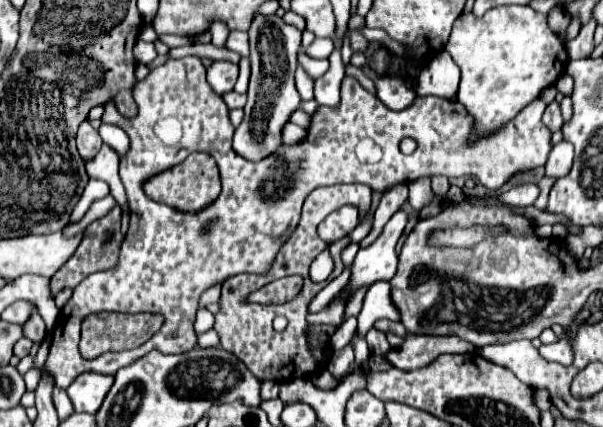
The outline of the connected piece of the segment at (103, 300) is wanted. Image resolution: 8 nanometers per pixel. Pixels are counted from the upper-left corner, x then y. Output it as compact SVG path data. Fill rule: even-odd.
M199 57L169 59L135 85L133 97L137 103L135 117L123 117L113 103L105 105L103 115L105 123L125 129L131 141L129 151L121 157L119 165L119 175L129 197L131 223L121 245L119 263L113 269L83 279L59 313L45 365L47 371L55 375L55 385L61 389L67 389L83 371L115 375L119 369L155 349L161 353L191 351L197 343L193 321L201 293L227 277L267 271L271 259L275 259L275 251L283 245L277 243L277 239L285 235L287 229L295 229L305 197L321 185L363 183L373 191L387 191L387 187L393 187L395 183L447 175L447 179L473 177L489 191L497 191L513 175L545 167L553 149L551 131L541 121L545 111L541 99L531 103L531 107L525 107L511 123L507 123L507 127L503 127L503 131L499 131L499 135L491 135L491 139L483 139L483 143L475 143L475 147L463 147L463 143L467 143L467 131L471 131L471 115L467 115L467 109L461 103L417 97L411 107L391 111L375 95L365 91L359 81L345 77L339 107L319 107L313 115L309 137L301 145L293 147L289 155L271 155L271 159L263 159L263 163L251 163L235 155L231 147L235 127L229 121L229 109L207 83L205 67ZM169 115L183 123L183 139L175 147L161 143L153 133L153 125ZM403 137L413 137L417 141L417 149L411 155L403 155L399 149ZM357 143L363 143L363 153L367 153L361 161L355 151ZM195 151L209 153L219 167L223 191L217 201L199 213L181 213L169 205L151 201L143 193L143 181L171 165L183 163ZM99 311L159 313L165 321L161 331L157 331L143 347L107 353L87 361L77 349L81 323L87 315Z

